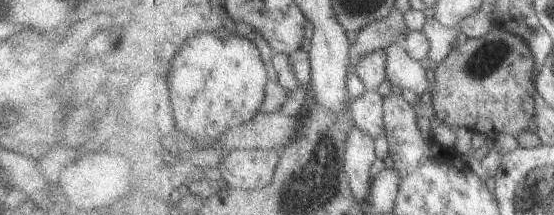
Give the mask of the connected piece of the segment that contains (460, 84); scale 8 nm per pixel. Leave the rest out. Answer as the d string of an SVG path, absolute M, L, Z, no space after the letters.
M495 27L482 37L469 38L436 68L431 91L436 115L432 121L442 121L451 129L460 126L483 132L492 140L502 132L518 139L534 119L534 73L534 51L515 33Z

